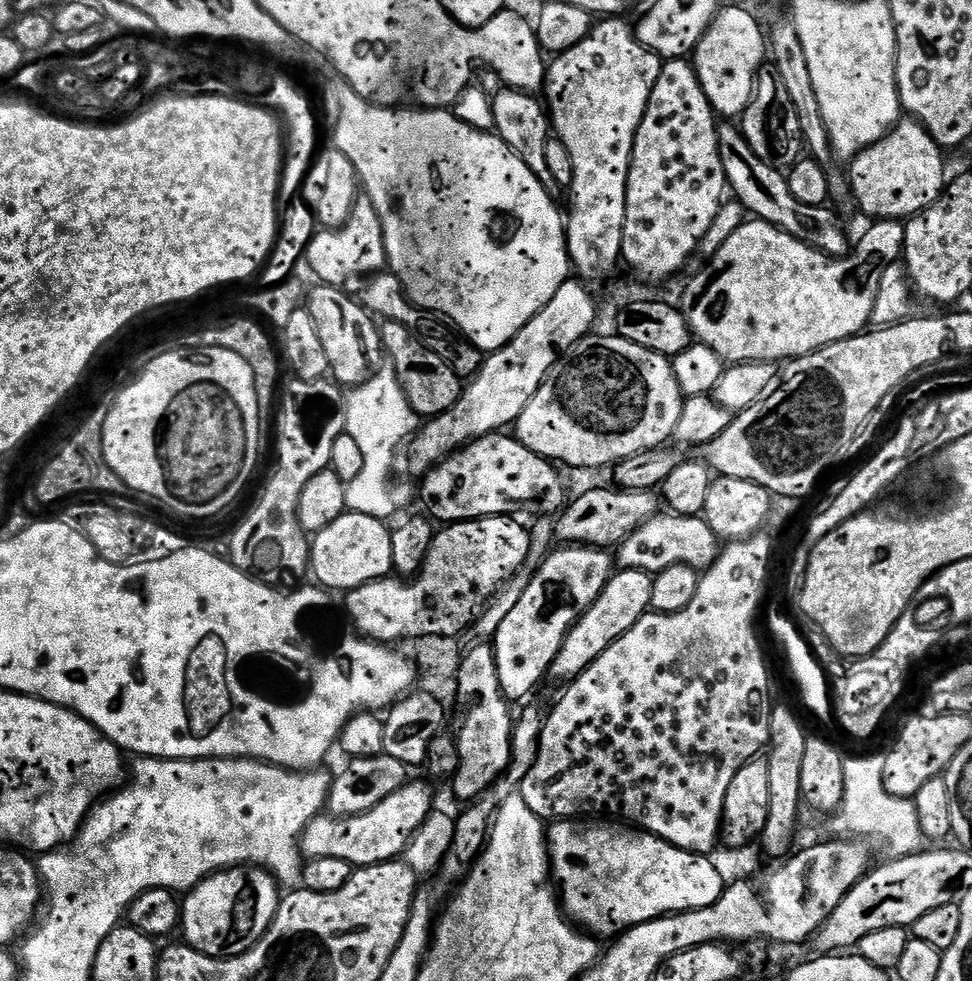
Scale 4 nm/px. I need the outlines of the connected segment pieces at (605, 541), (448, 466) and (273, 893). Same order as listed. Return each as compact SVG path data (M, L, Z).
M592 488L589 492L582 493L573 504L571 501L559 513L560 521L556 524L556 536L560 542L568 546L612 550L634 530L638 530L638 526L642 526L661 511L662 504L655 491L626 492L612 488Z
M504 432L492 433L490 435L483 436L482 439L473 440L471 444L467 444L464 447L457 449L453 452L447 459L446 462L441 463L439 466L432 469L431 472L428 473L427 476L423 477L422 484L424 484L424 504L427 509L425 511L427 513L433 514L432 512L436 512L435 519L440 522L459 522L462 520L481 520L484 516L499 516L501 514L518 514L518 498L532 498L532 496L540 496L542 494L542 510L539 515L544 518L548 518L552 512L553 514L559 513L561 509L565 507L566 499L564 500L564 484L559 480L558 477L552 476L547 479L540 480L540 472L544 472L547 468L550 468L549 461L545 460L543 456L539 456L538 454L534 454L530 451L526 446L522 446L520 441L513 438L511 435L508 435Z
M237 866L213 872L182 900L183 939L207 956L241 956L268 932L282 899L281 885L265 868Z

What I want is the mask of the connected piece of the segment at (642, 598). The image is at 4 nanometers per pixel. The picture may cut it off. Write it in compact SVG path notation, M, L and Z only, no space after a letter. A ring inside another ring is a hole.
M642 570L613 571L607 586L598 594L595 602L582 614L582 618L566 634L562 650L554 658L550 669L551 679L571 682L594 663L597 658L611 646L615 640L622 638L649 611L652 606L653 577Z

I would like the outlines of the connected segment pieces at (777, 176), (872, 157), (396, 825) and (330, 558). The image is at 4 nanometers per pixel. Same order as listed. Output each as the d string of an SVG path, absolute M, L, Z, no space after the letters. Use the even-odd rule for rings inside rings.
M721 127L719 133L724 179L731 195L739 200L745 213L751 214L755 219L773 224L776 228L798 238L803 244L809 244L819 252L825 252L827 256L839 258L849 251L850 240L848 244L848 236L844 233L839 218L831 212L831 207L815 208L800 204L798 198L790 194L787 175L781 169L771 168L758 158L739 127Z
M915 118L901 119L899 124L888 131L884 137L874 146L858 153L850 161L849 170L846 175L850 185L850 196L856 199L856 204L865 212L872 216L873 221L878 220L899 220L907 221L919 212L928 209L939 196L944 193L946 179L944 180L944 156L939 144L934 142L934 138L928 133L924 125Z
M409 782L390 794L390 798L378 802L374 810L366 810L357 816L321 814L314 817L300 835L300 851L308 860L342 858L342 862L350 862L362 868L385 864L387 860L405 855L412 835L433 811L431 790L424 784Z
M345 511L326 530L315 533L310 540L310 572L316 575L315 583L321 589L337 588L341 594L369 584L375 580L383 580L393 571L390 542L392 534L389 525L378 518L370 518L366 514Z

